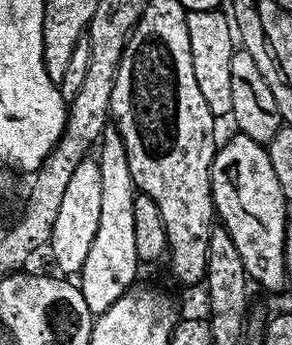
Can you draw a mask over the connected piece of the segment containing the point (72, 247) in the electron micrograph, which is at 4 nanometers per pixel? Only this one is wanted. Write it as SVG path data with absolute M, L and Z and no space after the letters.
M86 158L78 162L73 176L62 197L62 206L58 209L58 219L54 222L54 234L50 241L52 260L56 263L55 271L60 274L79 274L86 262L86 254L90 254L90 246L94 242L94 234L98 234L98 218L102 215L102 170L95 159Z

